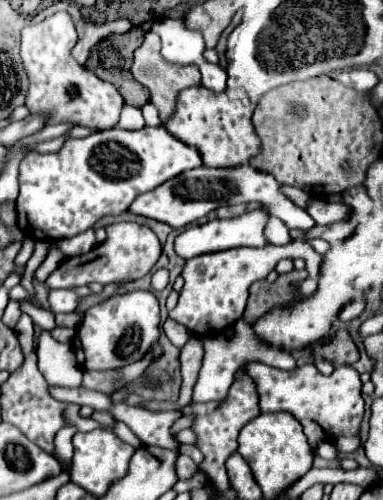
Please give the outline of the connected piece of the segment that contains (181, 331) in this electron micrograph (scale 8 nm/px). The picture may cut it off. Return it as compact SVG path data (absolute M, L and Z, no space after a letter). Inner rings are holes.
M171 318L163 324L163 330L165 330L167 338L171 340L171 344L175 344L177 348L183 348L183 344L191 338L191 332L185 326L181 326L175 320L171 320Z

